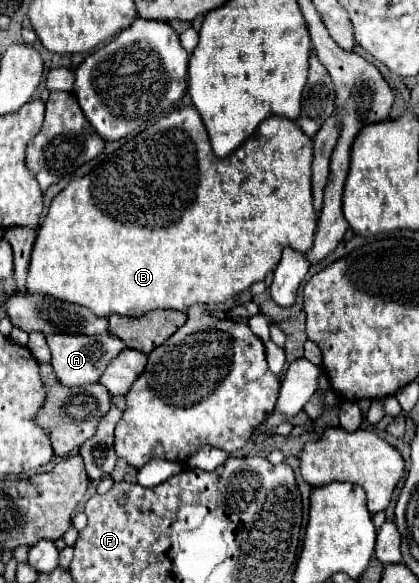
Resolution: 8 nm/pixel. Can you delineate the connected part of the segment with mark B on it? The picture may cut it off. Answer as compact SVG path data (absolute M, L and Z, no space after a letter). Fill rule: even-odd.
M176 107L168 115L164 115L154 125L146 127L142 133L126 141L118 151L114 151L106 161L102 161L88 175L74 179L68 183L64 191L60 191L50 209L38 227L38 237L30 255L26 289L30 293L54 297L58 301L68 301L76 305L88 307L98 317L110 317L112 313L126 317L142 317L154 309L174 309L186 311L190 305L218 305L226 299L246 291L252 283L264 281L268 273L272 273L280 261L282 249L292 247L300 253L306 253L314 243L316 219L312 209L312 159L314 159L314 141L308 137L296 121L288 117L268 117L260 123L256 133L246 139L230 157L216 157L208 139L208 131L204 127L202 117L194 107Z

